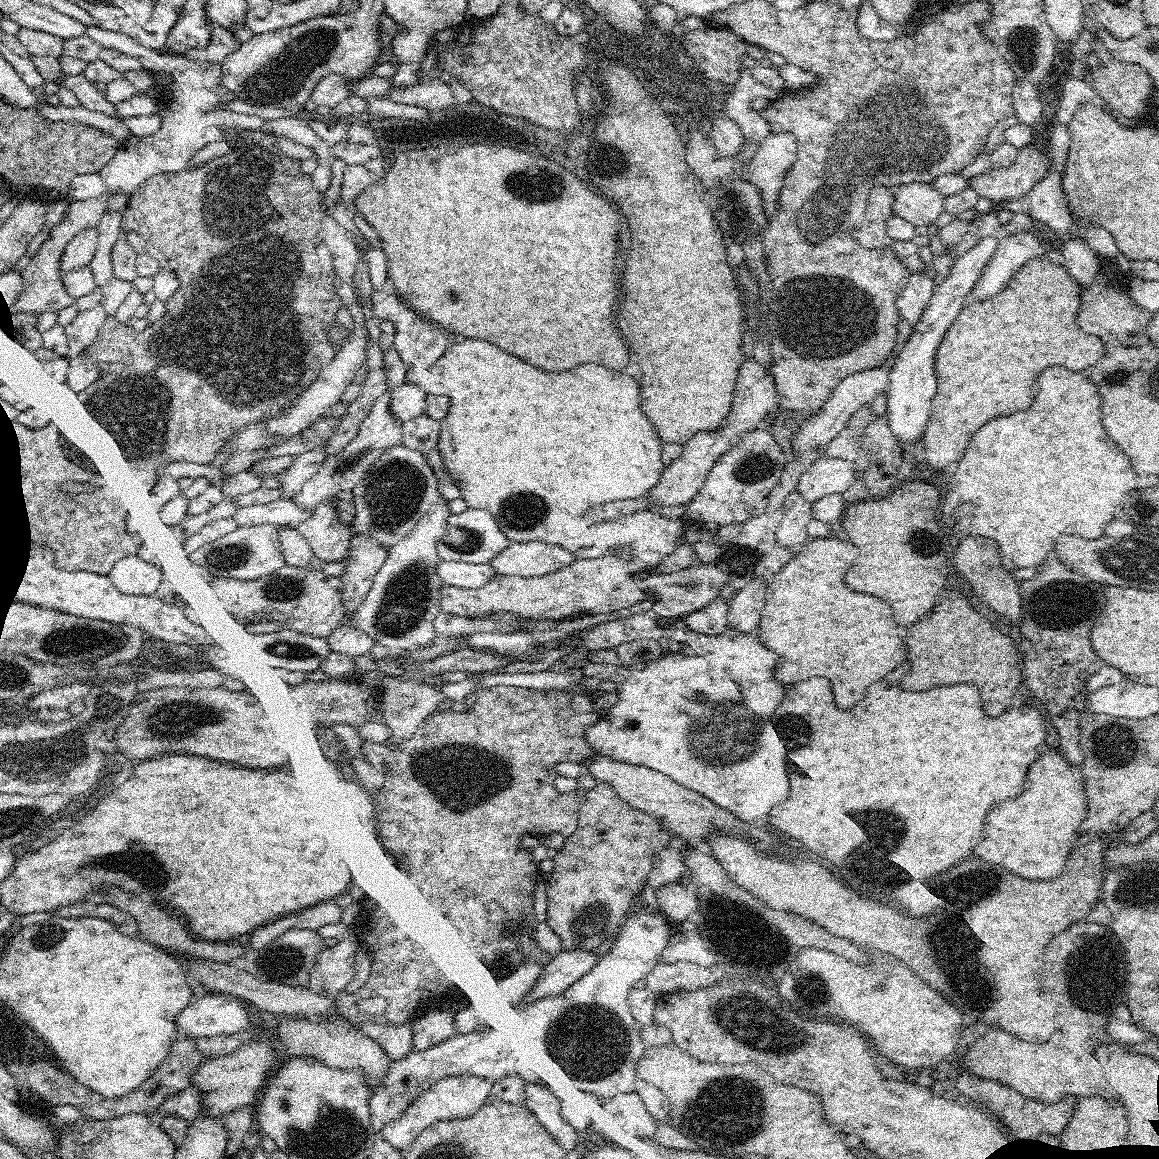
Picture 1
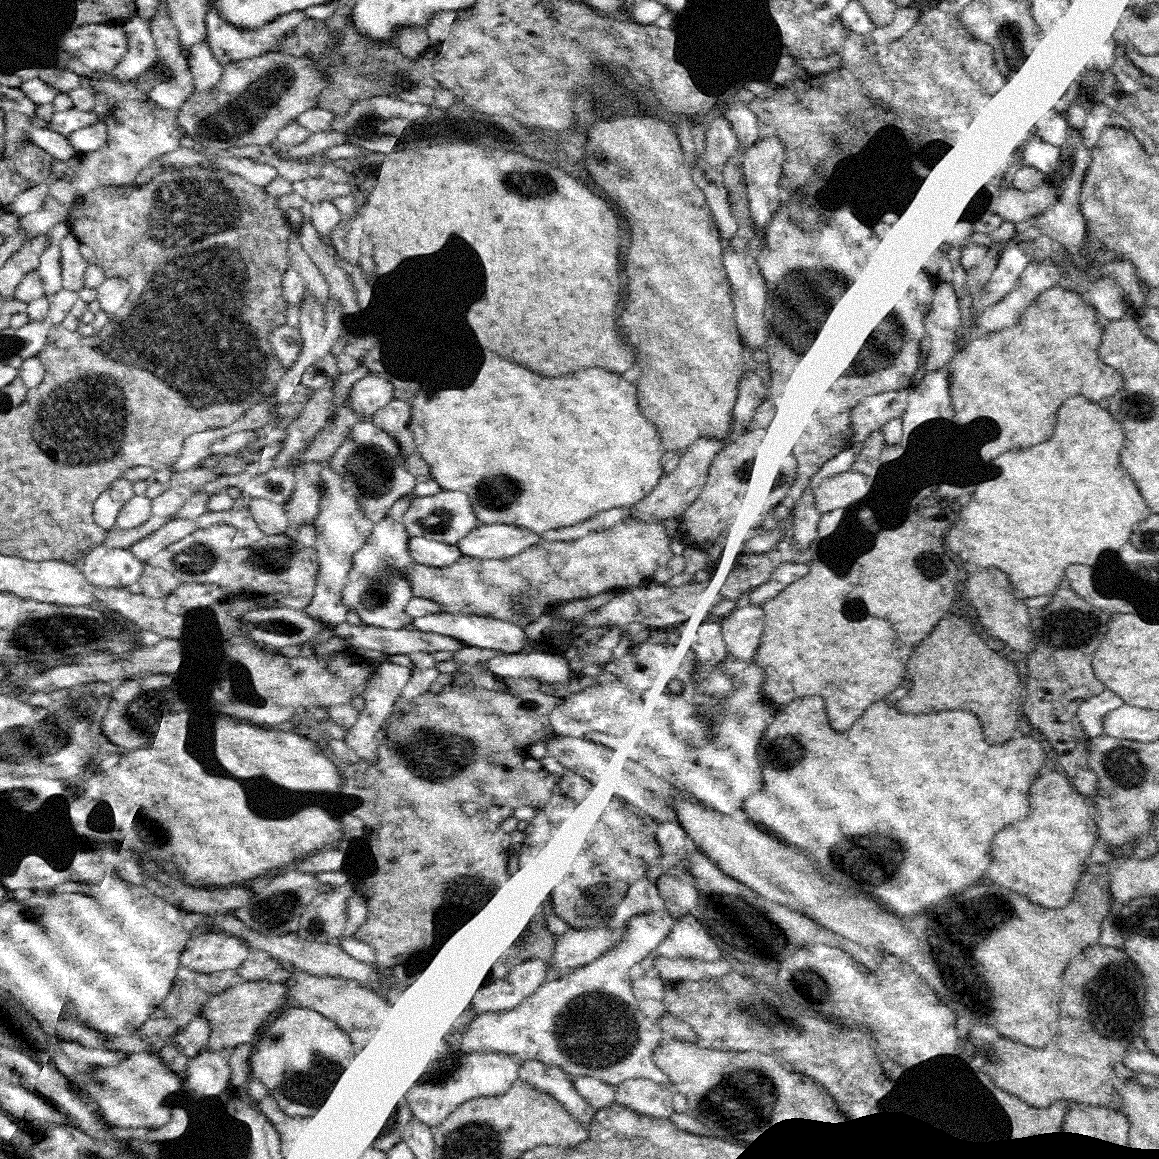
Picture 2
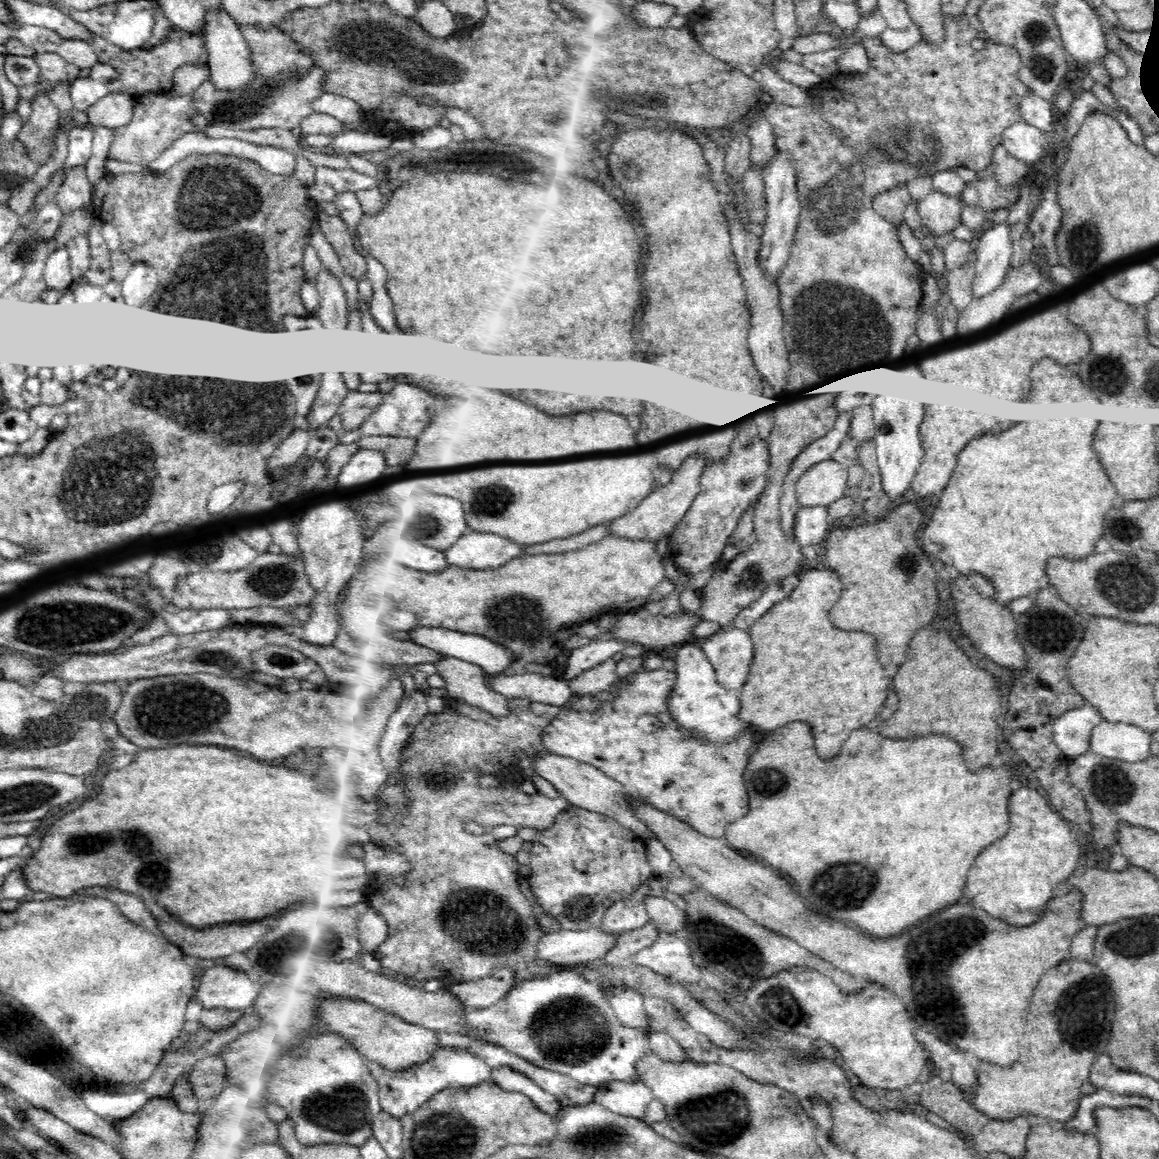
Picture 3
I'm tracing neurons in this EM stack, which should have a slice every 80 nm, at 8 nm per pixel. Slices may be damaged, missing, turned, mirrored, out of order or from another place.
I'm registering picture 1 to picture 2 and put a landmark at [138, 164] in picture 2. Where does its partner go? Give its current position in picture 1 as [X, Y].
[194, 149]

